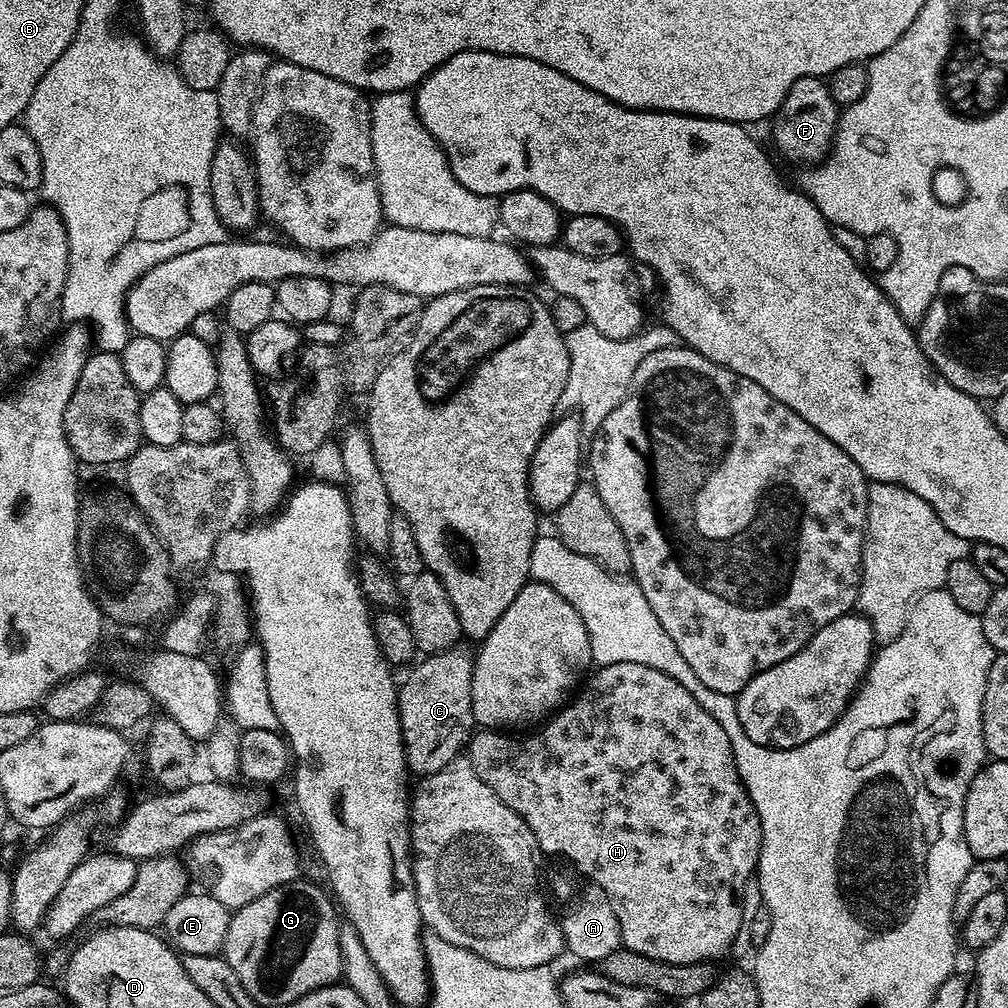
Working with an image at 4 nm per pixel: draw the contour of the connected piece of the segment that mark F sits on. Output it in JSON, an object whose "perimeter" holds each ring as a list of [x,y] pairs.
{"perimeter":[[[821,77],[798,78],[786,94],[782,106],[771,117],[772,140],[776,148],[788,160],[800,166],[815,166],[832,151],[836,139],[836,121],[841,109],[831,97],[827,83]]]}

